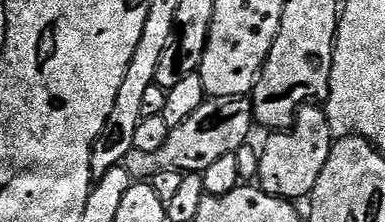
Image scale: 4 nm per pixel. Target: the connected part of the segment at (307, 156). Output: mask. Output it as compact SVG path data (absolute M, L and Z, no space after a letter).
M319 105L305 106L297 113L294 125L288 127L286 131L277 131L268 136L267 144L259 151L258 186L265 194L278 199L306 200L311 190L317 185L317 177L321 177L321 169L325 169L325 161L329 161L333 136L329 129L329 117L326 110Z

